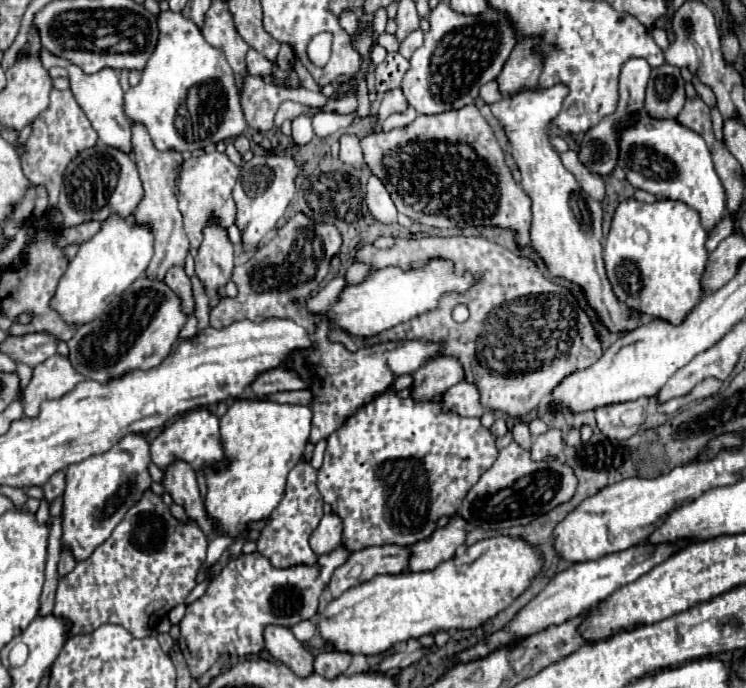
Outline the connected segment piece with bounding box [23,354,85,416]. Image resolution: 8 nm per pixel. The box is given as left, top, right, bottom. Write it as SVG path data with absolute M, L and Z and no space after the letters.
M55 354L47 358L45 362L37 364L33 368L33 378L23 390L23 406L25 416L37 416L39 404L43 400L61 398L63 394L71 392L77 382L85 380L83 374L79 374L67 356Z

